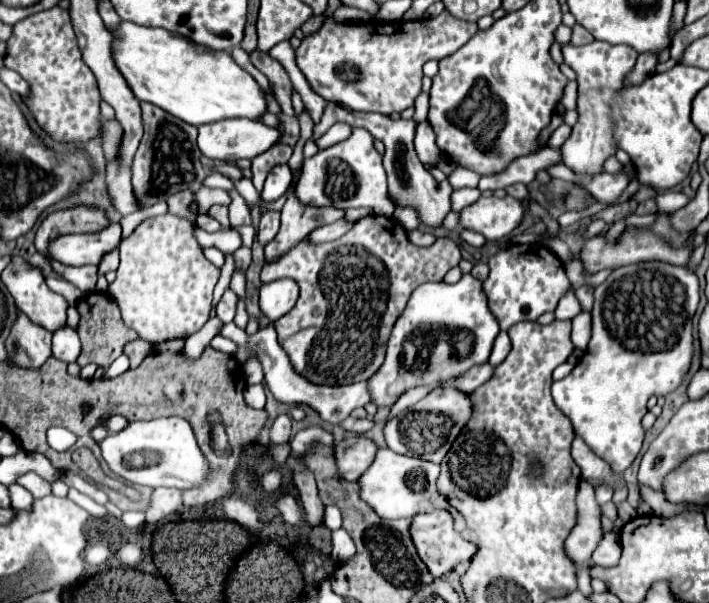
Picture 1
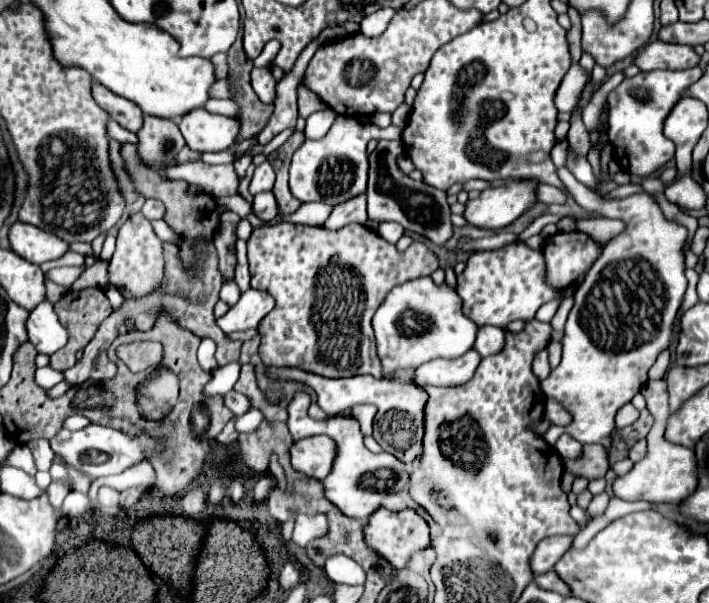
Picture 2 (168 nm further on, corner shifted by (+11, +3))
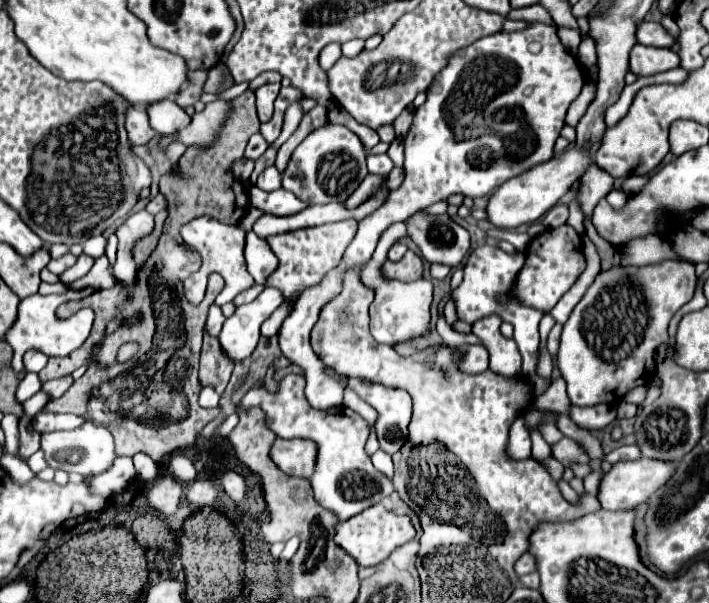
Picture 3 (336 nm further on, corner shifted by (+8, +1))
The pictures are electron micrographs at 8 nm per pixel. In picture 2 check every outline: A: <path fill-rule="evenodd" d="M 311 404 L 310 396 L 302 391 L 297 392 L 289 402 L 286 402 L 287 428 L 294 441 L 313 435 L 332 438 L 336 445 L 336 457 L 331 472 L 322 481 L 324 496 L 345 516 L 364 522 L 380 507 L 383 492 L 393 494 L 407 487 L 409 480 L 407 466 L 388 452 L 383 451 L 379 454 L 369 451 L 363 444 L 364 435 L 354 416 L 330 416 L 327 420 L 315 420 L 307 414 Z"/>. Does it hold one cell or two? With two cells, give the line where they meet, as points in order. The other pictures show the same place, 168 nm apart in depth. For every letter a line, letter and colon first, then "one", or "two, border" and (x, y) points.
A: one

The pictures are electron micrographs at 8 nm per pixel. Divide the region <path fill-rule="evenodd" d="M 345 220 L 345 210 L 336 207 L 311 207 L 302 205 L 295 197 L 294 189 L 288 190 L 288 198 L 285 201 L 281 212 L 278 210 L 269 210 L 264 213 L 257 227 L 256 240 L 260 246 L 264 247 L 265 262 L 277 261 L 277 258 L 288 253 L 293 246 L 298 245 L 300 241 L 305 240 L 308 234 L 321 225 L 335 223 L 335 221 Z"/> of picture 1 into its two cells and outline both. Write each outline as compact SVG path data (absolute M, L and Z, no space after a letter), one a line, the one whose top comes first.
M294 189L288 190L288 198L281 210L280 229L276 237L264 247L265 262L277 261L321 225L341 220L345 220L345 210L332 206L302 205L296 199Z
M269 210L264 213L257 227L256 240L260 246L265 247L269 241L272 241L277 235L277 230L280 229L281 212L278 210Z

